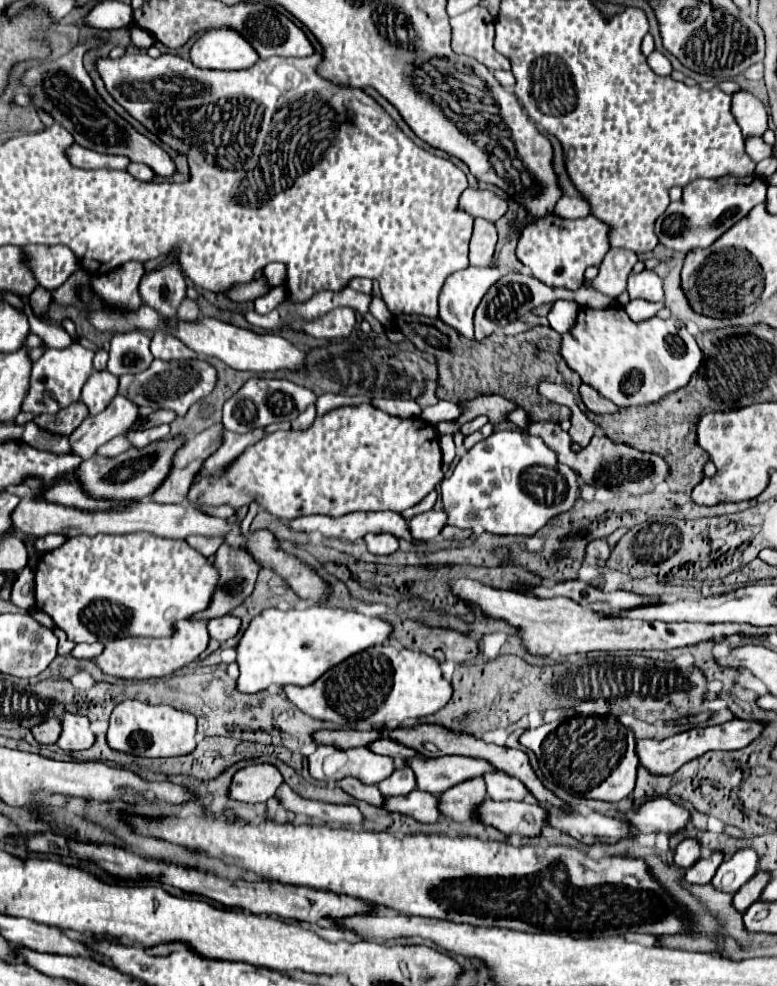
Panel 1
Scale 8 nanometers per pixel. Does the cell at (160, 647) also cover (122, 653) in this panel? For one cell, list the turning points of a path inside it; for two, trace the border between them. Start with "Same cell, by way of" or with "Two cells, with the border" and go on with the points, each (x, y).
Same cell, by way of (141, 652)

